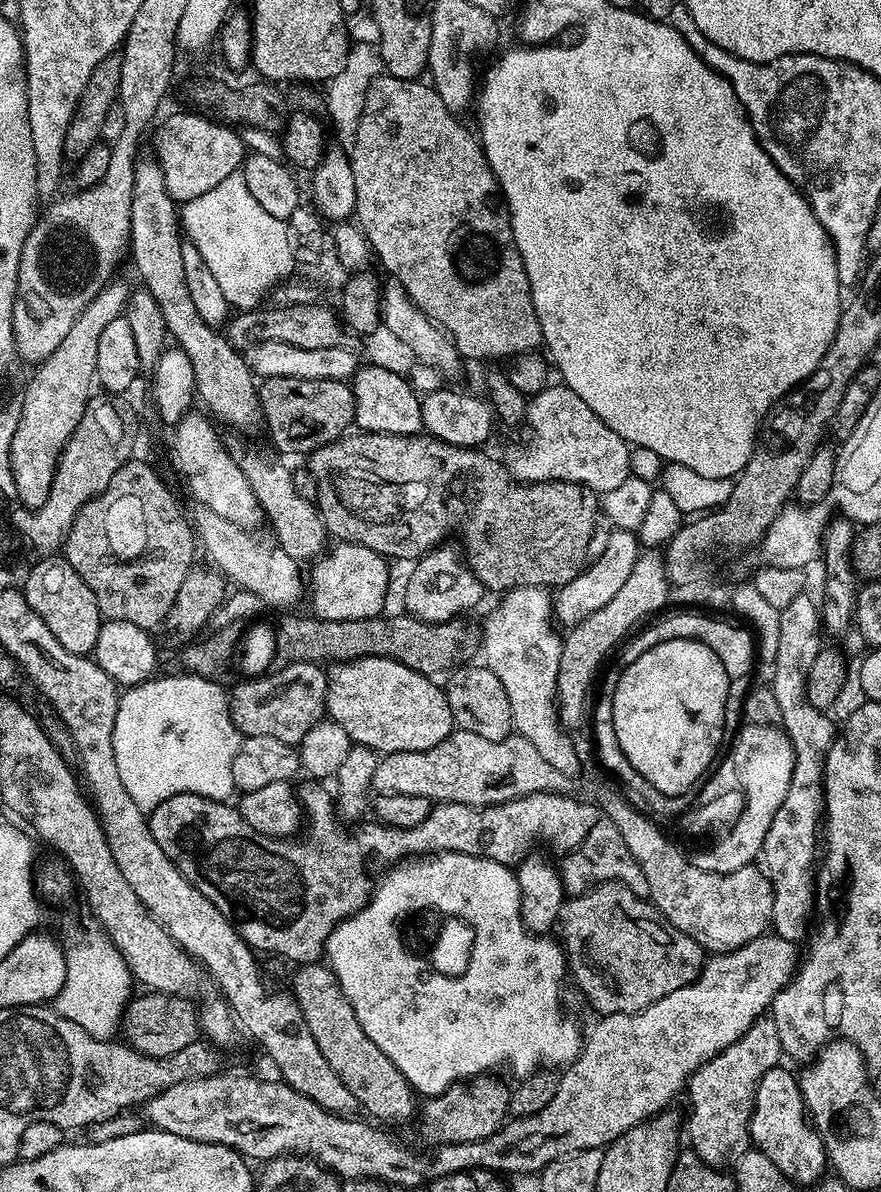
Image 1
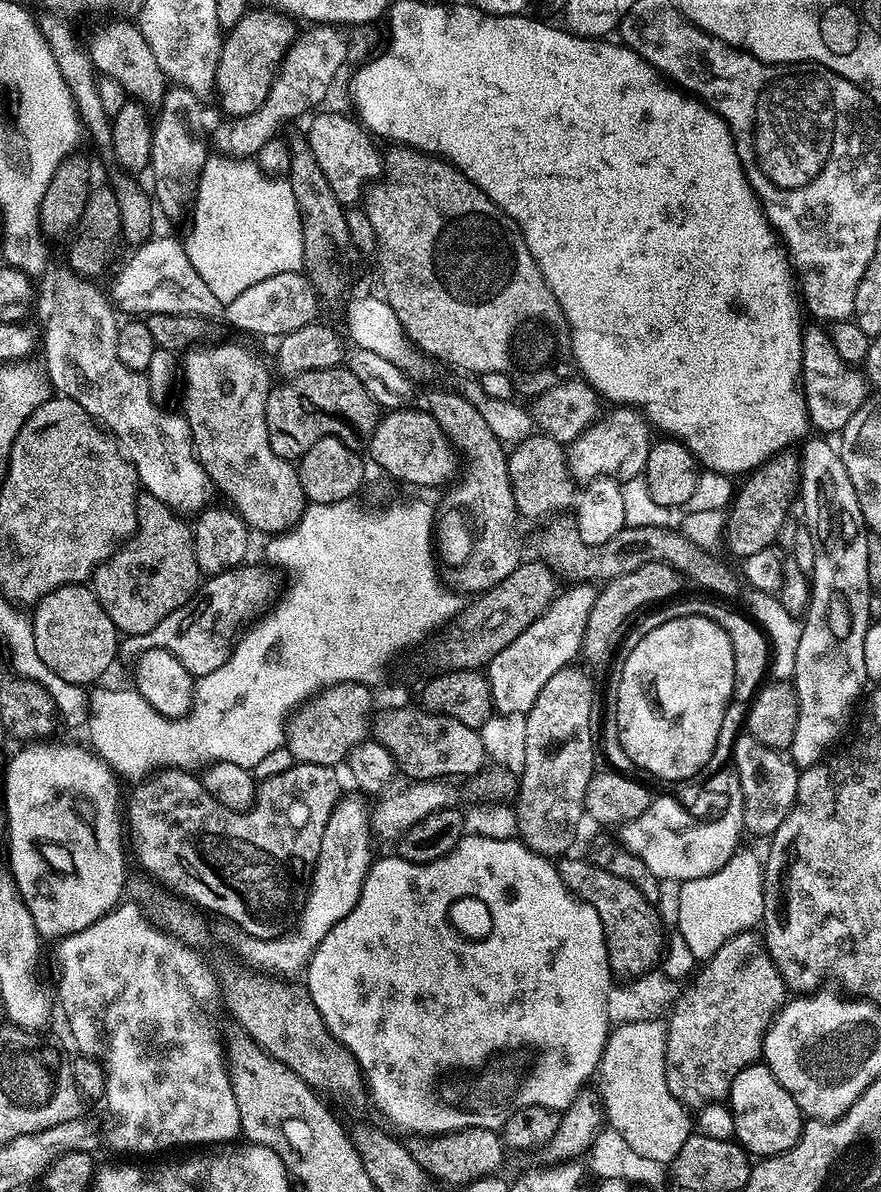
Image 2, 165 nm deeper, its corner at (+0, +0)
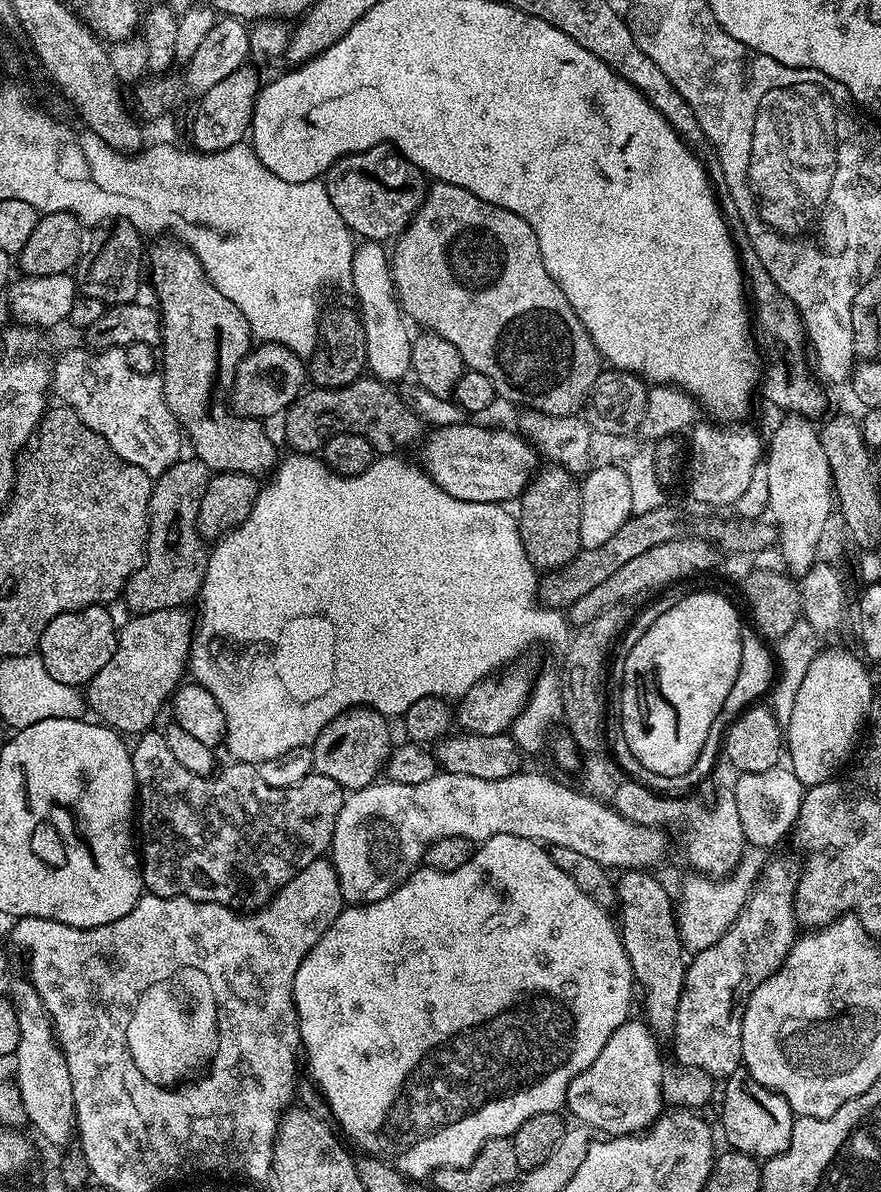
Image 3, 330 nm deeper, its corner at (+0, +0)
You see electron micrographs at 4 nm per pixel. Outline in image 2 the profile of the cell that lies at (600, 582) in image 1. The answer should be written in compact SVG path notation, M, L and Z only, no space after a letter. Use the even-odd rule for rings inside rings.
M591 583L573 584L565 589L538 619L526 626L526 630L522 630L522 634L518 634L510 646L506 646L506 650L502 650L502 654L486 665L492 706L497 713L508 715L529 712L542 686L546 686L546 682L550 682L558 670L569 667L576 655L581 655L586 622L590 618L590 610L594 610L597 589Z

